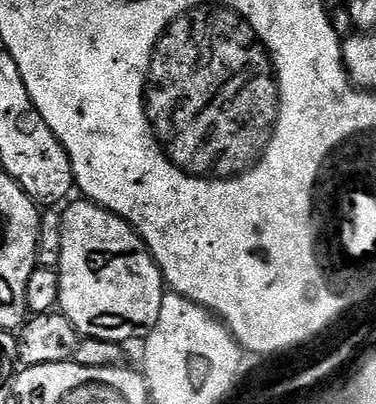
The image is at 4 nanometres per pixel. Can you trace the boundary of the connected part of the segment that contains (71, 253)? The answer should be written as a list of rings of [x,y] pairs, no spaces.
[[[79,199],[68,210],[63,210],[62,251],[58,272],[60,275],[59,312],[74,323],[81,338],[94,341],[125,343],[135,337],[147,338],[148,332],[162,315],[162,299],[166,296],[166,282],[139,233],[116,213],[97,205],[95,201]]]

